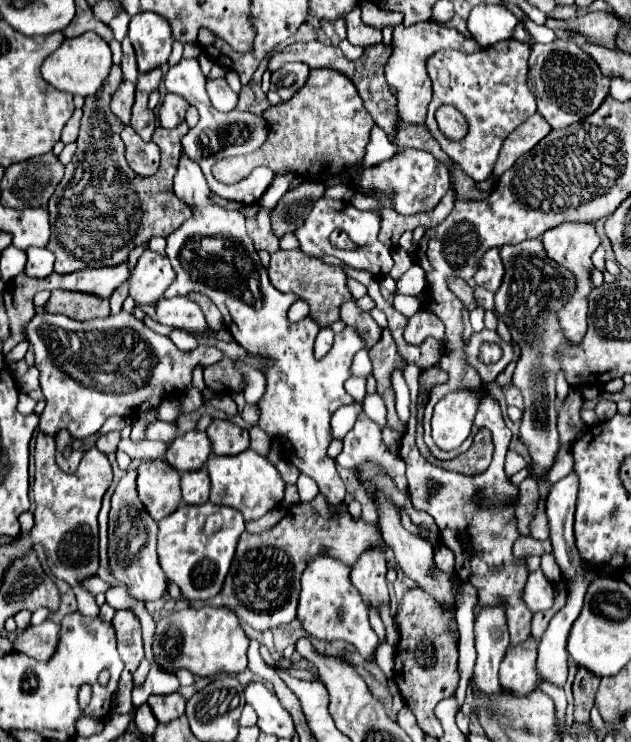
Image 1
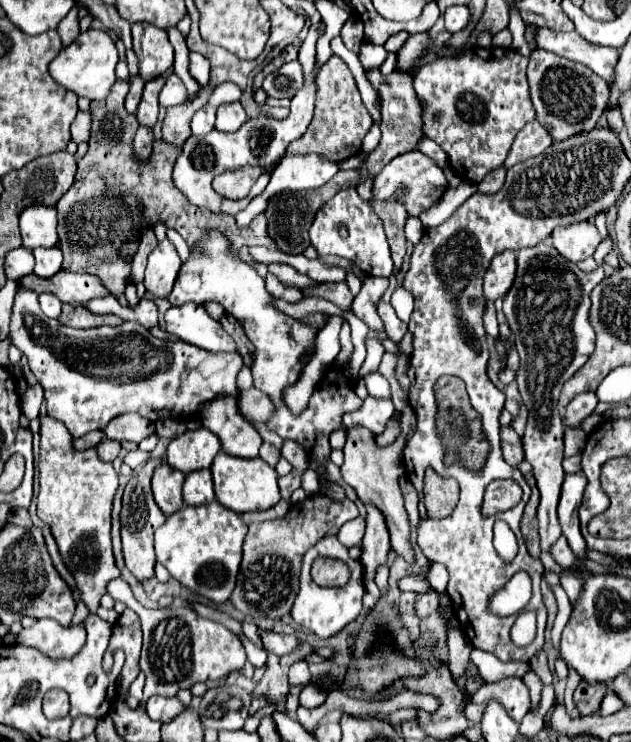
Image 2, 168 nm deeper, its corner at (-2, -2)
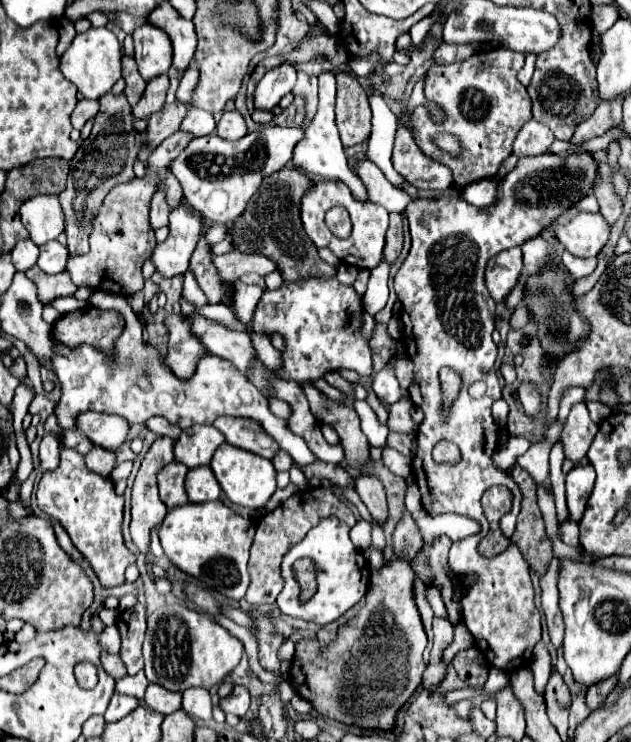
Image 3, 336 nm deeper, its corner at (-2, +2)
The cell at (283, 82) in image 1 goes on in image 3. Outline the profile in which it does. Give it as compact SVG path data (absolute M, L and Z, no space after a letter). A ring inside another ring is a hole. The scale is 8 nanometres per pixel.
M280 64L274 70L268 70L258 82L254 92L254 106L262 110L272 110L278 100L288 94L296 84L296 68L292 64Z

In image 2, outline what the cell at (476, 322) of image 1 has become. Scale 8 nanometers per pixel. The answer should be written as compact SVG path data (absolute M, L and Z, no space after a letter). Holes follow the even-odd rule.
M486 302L486 312L484 312L484 326L486 326L486 332L496 338L499 335L498 329L499 323L496 322L496 310L494 310L494 304L492 302Z

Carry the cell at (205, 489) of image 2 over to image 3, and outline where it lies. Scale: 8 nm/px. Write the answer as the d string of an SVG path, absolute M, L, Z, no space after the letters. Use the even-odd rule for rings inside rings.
M198 466L186 474L186 494L190 502L208 502L220 496L220 486L210 466Z

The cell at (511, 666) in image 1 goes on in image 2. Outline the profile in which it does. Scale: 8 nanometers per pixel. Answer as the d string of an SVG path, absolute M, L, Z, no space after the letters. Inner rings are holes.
M504 678L496 684L484 684L476 694L472 695L472 702L476 704L488 700L498 700L508 712L508 716L518 724L530 710L530 694L520 678Z

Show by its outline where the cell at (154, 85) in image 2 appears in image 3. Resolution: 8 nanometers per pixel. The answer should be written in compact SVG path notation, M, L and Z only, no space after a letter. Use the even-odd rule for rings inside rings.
M162 74L162 76L156 76L148 82L140 102L132 108L132 114L134 118L150 118L152 114L160 112L164 102L166 102L166 92L168 92L168 76Z

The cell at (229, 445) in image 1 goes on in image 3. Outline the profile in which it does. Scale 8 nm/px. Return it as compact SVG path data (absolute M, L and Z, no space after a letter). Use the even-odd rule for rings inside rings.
M220 416L214 420L212 424L214 428L218 428L224 436L226 442L248 450L252 454L258 454L262 458L272 458L274 452L278 450L278 444L272 436L268 436L264 432L264 428L248 418L234 418L234 416Z

